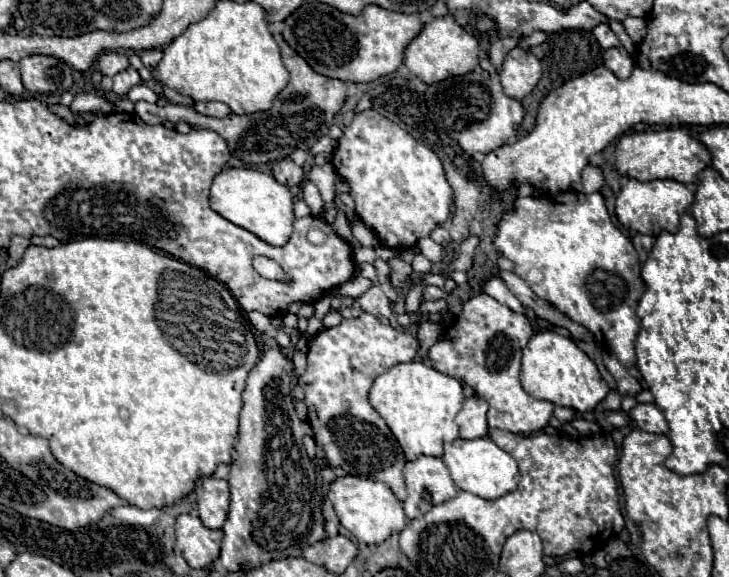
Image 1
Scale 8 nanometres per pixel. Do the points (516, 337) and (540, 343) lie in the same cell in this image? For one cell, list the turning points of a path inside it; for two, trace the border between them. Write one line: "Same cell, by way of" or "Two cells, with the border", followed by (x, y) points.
Two cells, with the border (537, 329), (522, 351), (521, 386), (529, 396), (537, 400), (552, 402), (555, 406)

